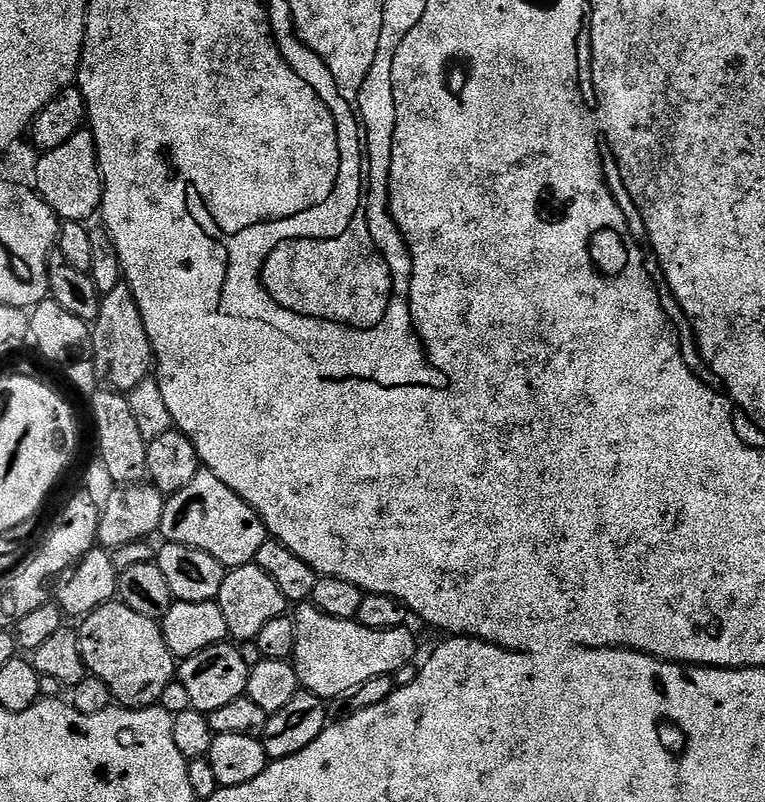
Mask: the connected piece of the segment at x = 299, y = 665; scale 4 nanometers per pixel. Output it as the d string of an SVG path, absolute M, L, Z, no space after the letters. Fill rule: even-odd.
M311 602L295 609L296 649L294 663L301 689L313 692L325 702L335 696L347 697L362 682L370 678L392 676L402 666L413 663L416 656L416 640L407 627L390 630L366 630L355 620L330 618L322 614Z

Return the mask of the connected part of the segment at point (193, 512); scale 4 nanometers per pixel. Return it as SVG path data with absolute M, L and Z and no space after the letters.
M207 470L197 474L194 482L190 482L190 486L182 486L182 490L167 497L159 535L165 536L163 539L169 544L190 546L194 550L202 550L210 554L210 558L214 558L228 570L253 563L258 550L262 550L262 546L270 539L268 527L264 525L260 515L242 498L238 498L238 494L234 494L234 490L230 490L230 486L222 482L222 478L214 478L214 474Z

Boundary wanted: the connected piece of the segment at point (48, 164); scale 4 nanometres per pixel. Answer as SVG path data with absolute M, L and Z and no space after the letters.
M81 130L76 132L70 138L66 138L66 142L62 142L62 146L54 146L54 150L50 150L49 152L44 152L41 155L40 161L38 162L38 174L36 175L36 182L34 185L34 191L36 195L40 196L48 203L48 205L53 208L56 212L57 217L61 221L65 220L79 220L81 222L91 221L91 216L94 217L100 211L100 203L102 202L102 194L104 193L104 184L100 180L100 167L98 166L98 154L96 153L96 143L94 142L94 138L92 137L91 131Z

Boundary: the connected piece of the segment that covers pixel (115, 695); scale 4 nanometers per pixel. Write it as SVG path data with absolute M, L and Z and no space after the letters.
M119 602L103 604L89 616L83 617L79 624L78 635L84 667L91 675L106 682L113 701L121 708L151 708L159 705L162 690L173 684L178 676L178 660L166 646L163 627L157 621L145 618L135 610L130 610L130 606Z

